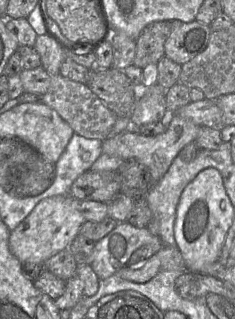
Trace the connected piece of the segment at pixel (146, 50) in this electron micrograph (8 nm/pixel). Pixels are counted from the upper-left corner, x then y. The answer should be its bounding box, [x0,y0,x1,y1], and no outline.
[134,21,171,69]

